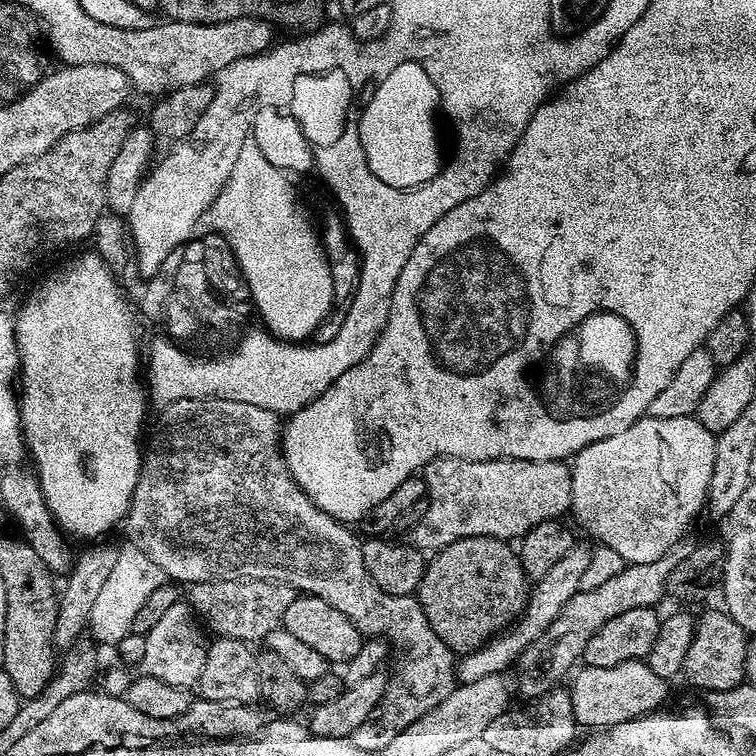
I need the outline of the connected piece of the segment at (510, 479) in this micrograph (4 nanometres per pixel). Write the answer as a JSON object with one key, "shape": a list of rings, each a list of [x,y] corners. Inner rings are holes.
{"shape":[[[441,456],[440,459],[425,464],[422,475],[428,487],[426,499],[430,502],[430,510],[426,510],[422,522],[418,522],[418,526],[414,526],[406,536],[407,543],[421,550],[429,550],[428,548],[439,550],[450,546],[450,542],[461,540],[467,536],[493,536],[499,540],[512,542],[517,538],[522,538],[531,528],[542,522],[563,517],[563,512],[567,513],[572,506],[572,469],[562,460],[459,460],[453,456]]]}

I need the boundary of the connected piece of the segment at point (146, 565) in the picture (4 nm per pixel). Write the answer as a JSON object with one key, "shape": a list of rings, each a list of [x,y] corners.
{"shape":[[[131,546],[121,547],[114,570],[103,583],[102,590],[99,591],[98,598],[95,599],[94,606],[89,612],[87,631],[91,639],[100,646],[103,644],[118,646],[122,638],[133,635],[132,627],[138,610],[142,610],[146,598],[150,598],[150,594],[154,594],[154,590],[158,590],[165,583],[164,572],[158,570],[157,564],[151,558],[146,558],[142,550]]]}

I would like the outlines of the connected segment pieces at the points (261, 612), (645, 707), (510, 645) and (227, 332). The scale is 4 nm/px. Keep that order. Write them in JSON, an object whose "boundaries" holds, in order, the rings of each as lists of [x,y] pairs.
{"boundaries":[[[[211,580],[191,585],[186,592],[186,600],[192,605],[192,611],[209,629],[212,627],[216,631],[217,637],[225,636],[245,642],[263,641],[270,634],[270,630],[281,627],[284,623],[286,606],[290,606],[293,597],[294,590],[290,585],[276,584],[272,580]]],[[[644,660],[622,662],[618,666],[584,666],[575,676],[576,681],[570,685],[574,718],[581,729],[592,728],[588,730],[607,730],[615,724],[657,711],[670,688],[669,681],[658,678]]],[[[580,542],[573,543],[570,554],[564,555],[551,570],[546,570],[546,574],[539,576],[531,585],[528,601],[520,618],[509,624],[497,636],[491,636],[476,651],[463,653],[459,657],[456,665],[459,683],[469,684],[478,682],[478,678],[486,678],[490,674],[507,673],[508,667],[511,664],[513,667],[519,661],[522,653],[545,632],[550,626],[550,622],[554,622],[554,618],[558,618],[558,614],[562,614],[566,602],[570,602],[570,598],[574,598],[574,594],[580,591],[582,573],[586,571],[586,565],[590,562],[591,557],[592,548],[589,545],[586,546]]],[[[191,244],[161,262],[160,269],[145,283],[148,285],[144,288],[140,308],[150,323],[164,327],[165,337],[179,342],[185,349],[220,350],[235,345],[248,315],[254,312],[248,285],[244,283],[231,252],[223,247],[203,248],[200,244]]]]}

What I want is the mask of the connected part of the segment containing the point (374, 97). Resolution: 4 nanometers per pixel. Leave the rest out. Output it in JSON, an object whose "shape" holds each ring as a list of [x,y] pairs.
{"shape":[[[405,62],[396,64],[390,74],[381,76],[380,80],[374,85],[371,94],[368,94],[368,104],[362,116],[362,122],[358,126],[360,132],[364,128],[400,128],[402,136],[402,156],[406,156],[406,170],[404,168],[392,168],[392,172],[400,172],[392,176],[396,182],[394,186],[408,186],[414,182],[422,182],[432,172],[436,170],[438,164],[438,154],[434,146],[434,134],[432,134],[432,124],[430,124],[430,114],[432,106],[436,106],[436,88],[426,74],[426,68],[420,62]]]}

